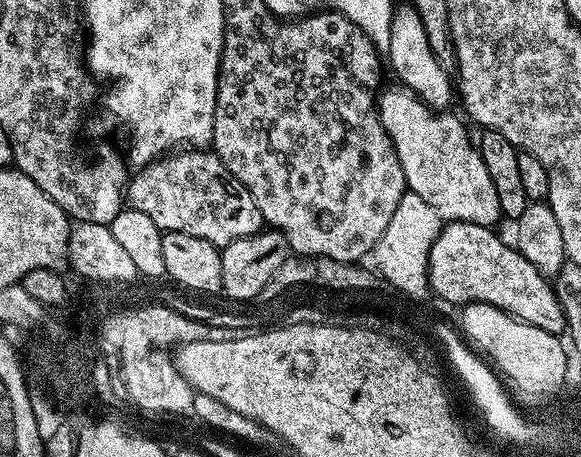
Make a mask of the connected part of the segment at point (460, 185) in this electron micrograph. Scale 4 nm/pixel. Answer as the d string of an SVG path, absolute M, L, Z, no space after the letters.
M397 83L390 89L380 90L377 113L403 167L408 192L431 203L442 222L466 221L493 227L497 220L502 220L495 183L491 183L491 175L487 175L487 163L483 163L474 138L473 141L469 138L464 120L461 122L453 111L430 109L414 93Z

